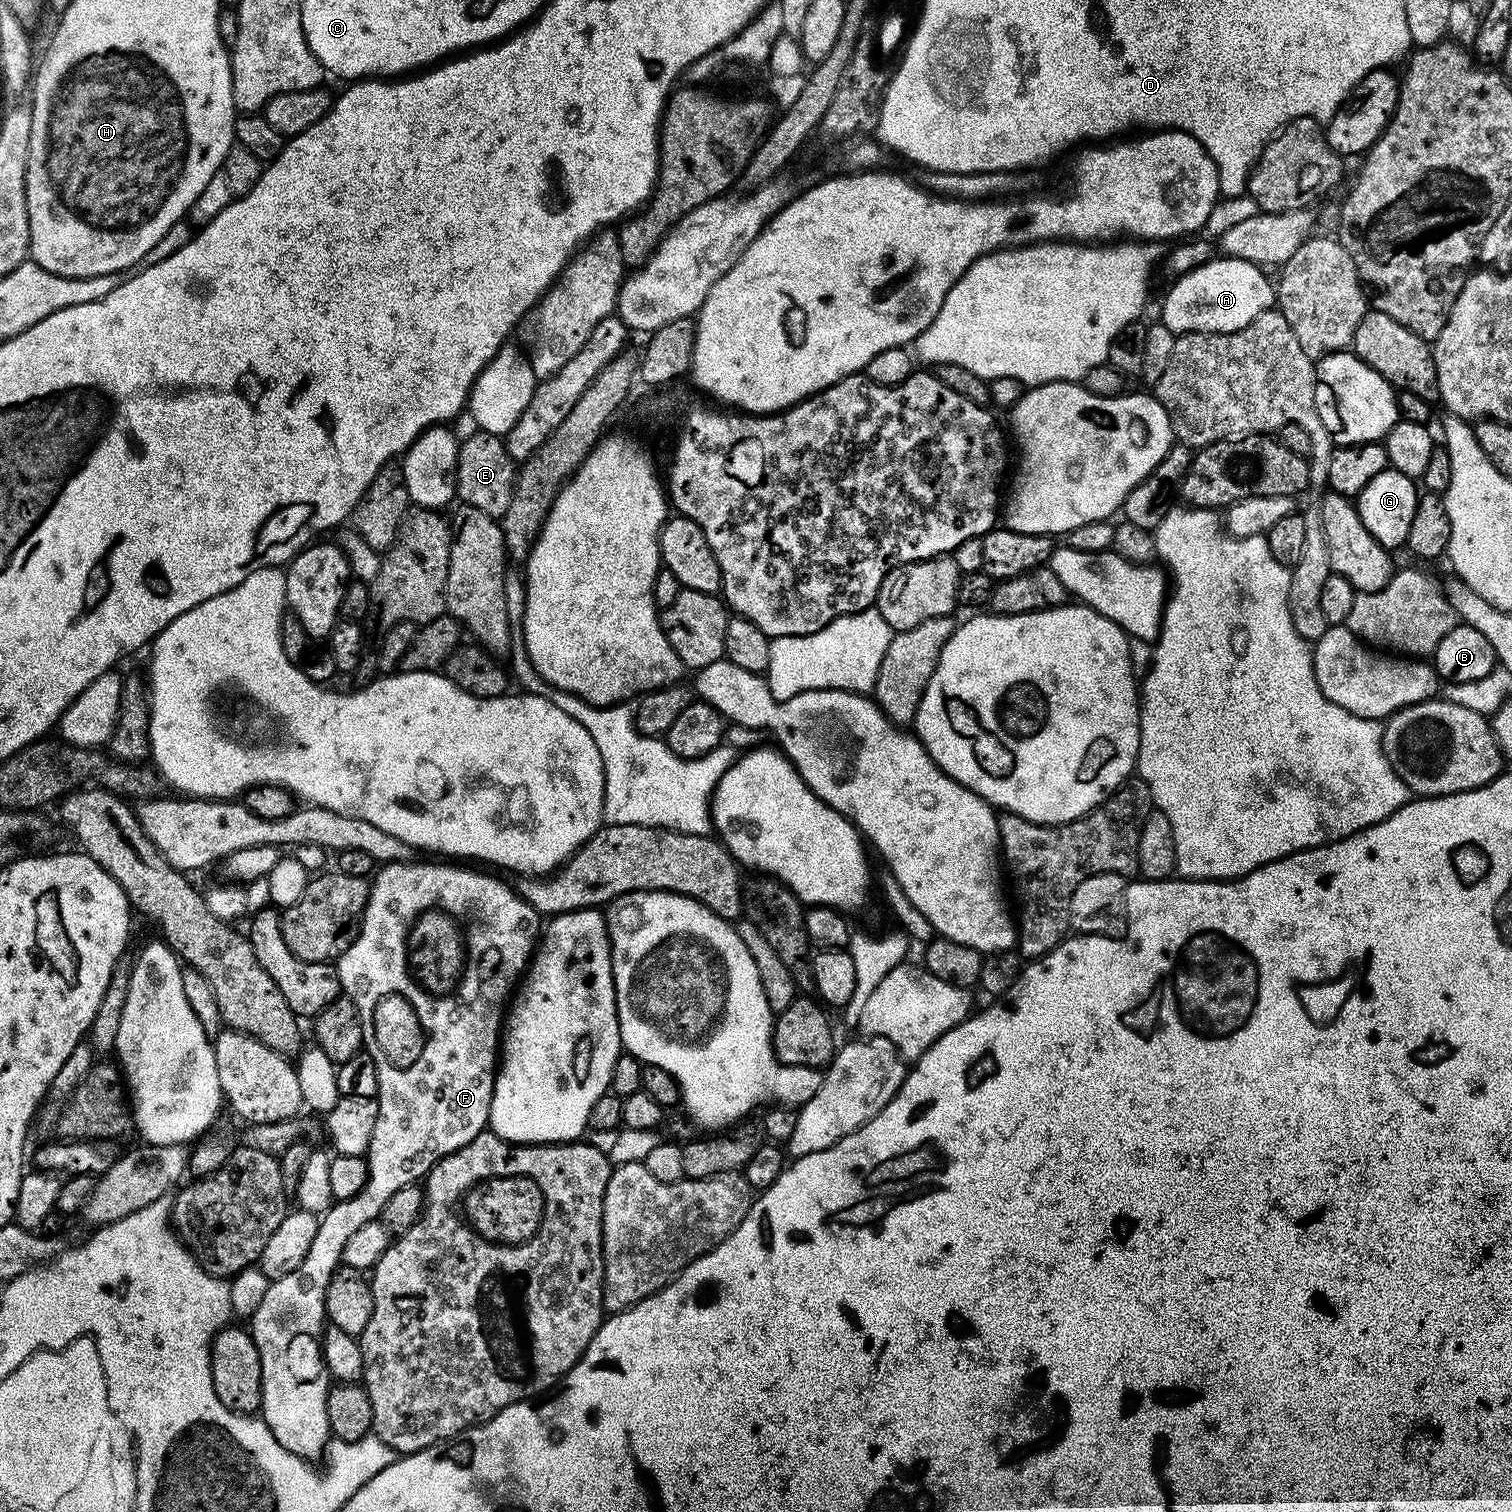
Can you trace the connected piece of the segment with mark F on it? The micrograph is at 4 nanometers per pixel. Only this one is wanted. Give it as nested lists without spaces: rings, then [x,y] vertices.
[[[440,862],[444,864],[416,863],[385,864],[371,877],[368,904],[364,908],[364,917],[360,919],[360,933],[356,935],[350,947],[334,962],[343,995],[349,996],[354,1002],[354,1006],[358,1006],[358,1014],[362,1018],[364,1048],[370,1054],[370,1058],[374,1058],[374,1066],[378,1066],[378,1090],[375,1095],[378,1100],[378,1122],[374,1122],[374,1134],[370,1138],[370,1146],[366,1153],[368,1184],[362,1186],[362,1190],[358,1190],[358,1194],[354,1194],[354,1198],[335,1201],[319,1217],[314,1242],[310,1244],[310,1250],[306,1252],[306,1258],[302,1258],[302,1266],[298,1266],[298,1270],[290,1270],[290,1274],[286,1274],[286,1278],[271,1281],[266,1290],[266,1295],[262,1298],[261,1304],[258,1305],[258,1310],[254,1310],[254,1314],[250,1317],[250,1331],[254,1342],[258,1346],[258,1354],[262,1362],[262,1402],[260,1403],[262,1419],[274,1434],[274,1438],[278,1438],[282,1447],[290,1454],[299,1456],[305,1462],[316,1462],[312,1460],[318,1459],[319,1456],[321,1459],[325,1455],[330,1439],[328,1419],[326,1418],[326,1398],[328,1397],[330,1380],[327,1375],[322,1374],[322,1337],[326,1327],[324,1314],[326,1286],[330,1286],[330,1278],[335,1274],[336,1269],[341,1267],[346,1242],[360,1227],[366,1226],[366,1222],[377,1219],[387,1202],[394,1194],[397,1194],[398,1190],[423,1181],[427,1177],[428,1171],[439,1160],[448,1156],[454,1150],[466,1146],[466,1142],[470,1142],[479,1132],[485,1131],[489,1127],[488,1115],[490,1114],[492,1091],[496,1085],[498,1049],[502,1044],[502,1021],[506,1016],[506,1005],[509,1003],[518,981],[525,975],[526,969],[529,967],[534,949],[538,944],[538,937],[542,932],[541,917],[517,894],[511,883],[503,884],[498,877],[487,876],[484,872],[475,872],[472,868],[455,868],[452,865],[455,863],[452,862]]]

